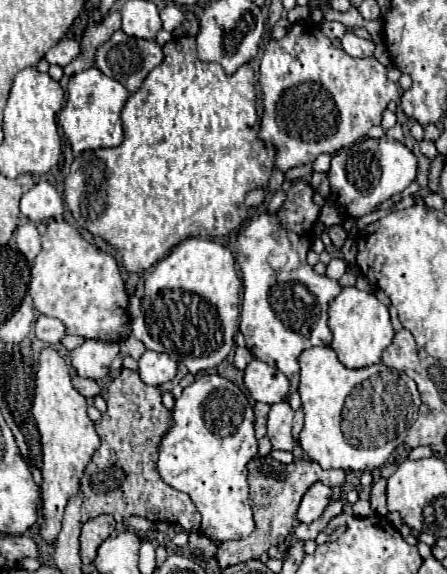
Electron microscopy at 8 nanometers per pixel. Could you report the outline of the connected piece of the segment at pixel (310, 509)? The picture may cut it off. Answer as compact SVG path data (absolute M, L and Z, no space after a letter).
M316 482L302 498L300 508L298 508L298 520L304 524L310 524L314 520L318 520L318 516L322 516L322 512L326 510L326 504L330 504L332 500L332 488L326 484Z

